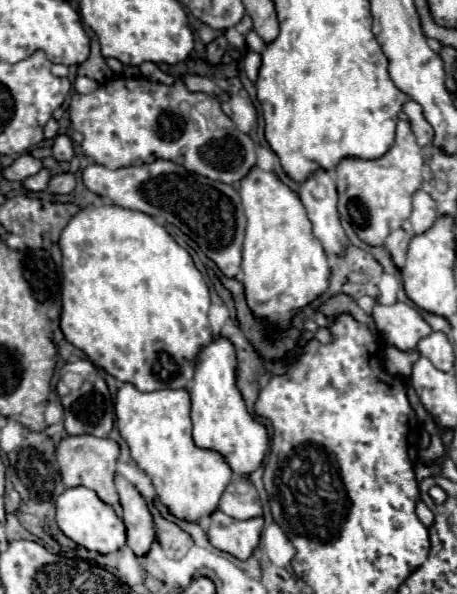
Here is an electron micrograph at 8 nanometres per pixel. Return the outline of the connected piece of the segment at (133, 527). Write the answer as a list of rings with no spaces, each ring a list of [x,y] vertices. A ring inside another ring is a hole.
[[[121,474],[115,476],[115,486],[121,498],[123,506],[123,522],[127,528],[127,546],[137,554],[143,556],[149,552],[153,540],[155,540],[155,526],[151,512],[137,492],[137,488],[127,482]]]

